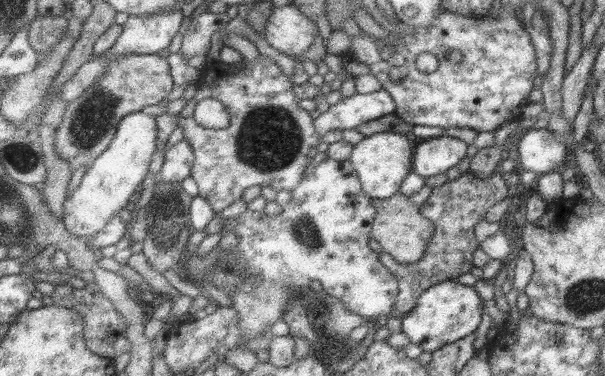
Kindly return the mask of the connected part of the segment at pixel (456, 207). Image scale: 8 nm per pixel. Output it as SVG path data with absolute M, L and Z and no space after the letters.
M463 172L459 177L445 180L439 187L431 188L427 199L420 205L423 217L430 219L435 226L433 236L427 242L425 254L419 257L415 264L397 264L392 257L380 252L381 264L395 277L398 293L393 305L393 314L402 316L413 310L419 295L425 289L437 282L456 279L469 272L473 265L472 254L478 249L478 242L474 237L475 224L484 219L487 210L496 203L510 196L511 189L505 175L498 172L489 178L480 180L471 172Z

